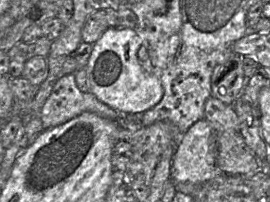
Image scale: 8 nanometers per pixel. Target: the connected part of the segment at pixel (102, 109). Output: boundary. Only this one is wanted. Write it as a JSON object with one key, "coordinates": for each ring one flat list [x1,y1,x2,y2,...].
{"coordinates":[[73,73,64,75,57,80,50,96,45,101,42,109,39,112,39,117,42,121,43,129,49,129,67,122,68,120,80,115,83,112,93,112,110,120,116,120,118,118,125,117,126,115,134,114,112,109,108,105,99,101,92,93,81,92,76,85,75,74]]}

